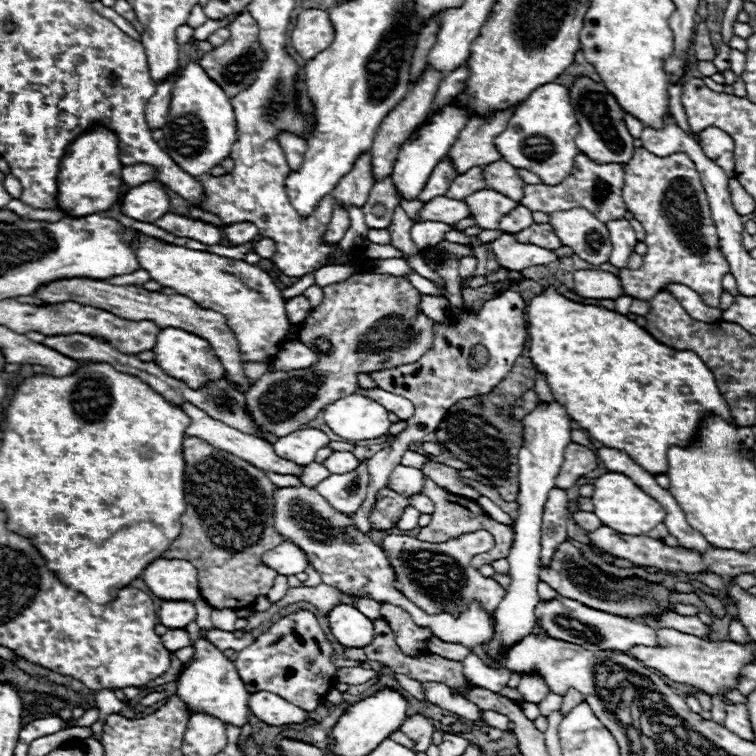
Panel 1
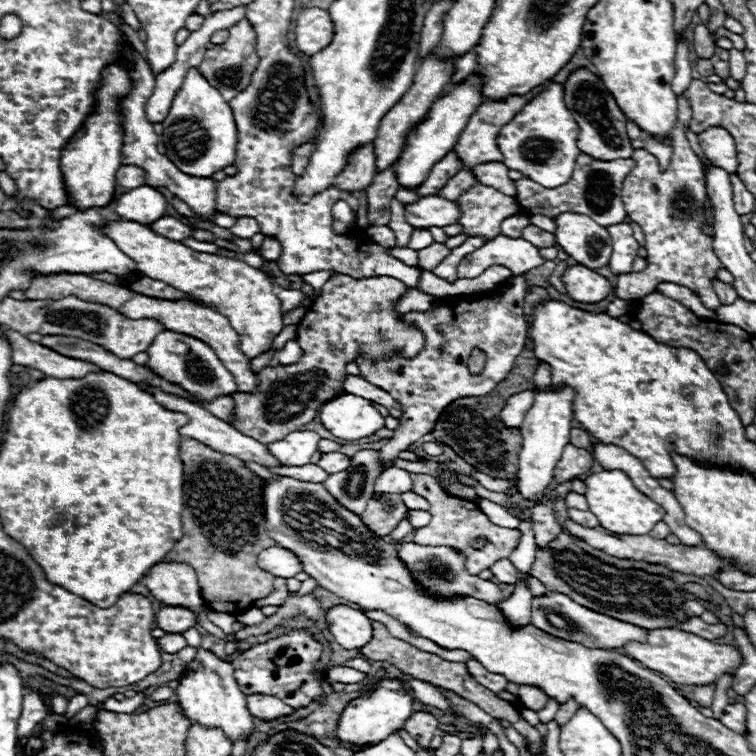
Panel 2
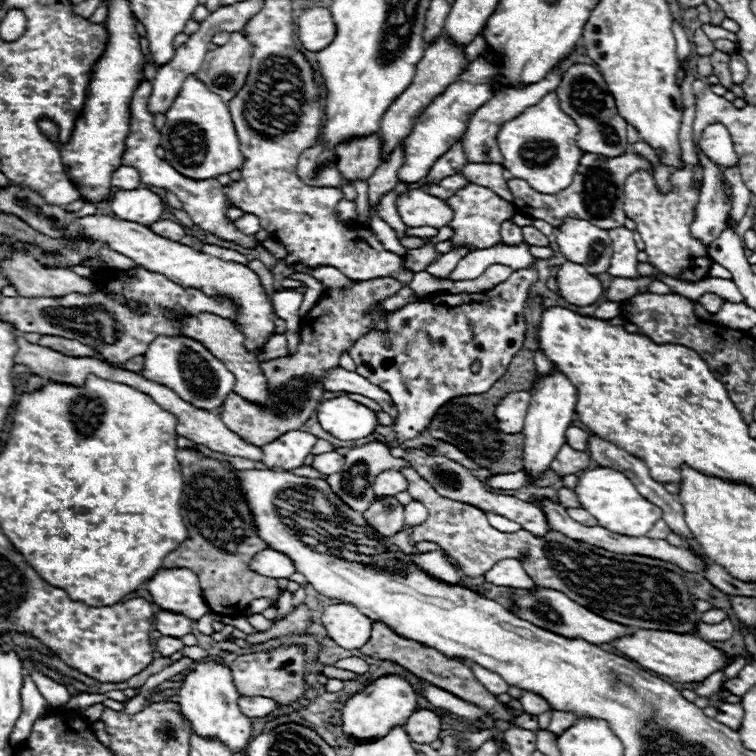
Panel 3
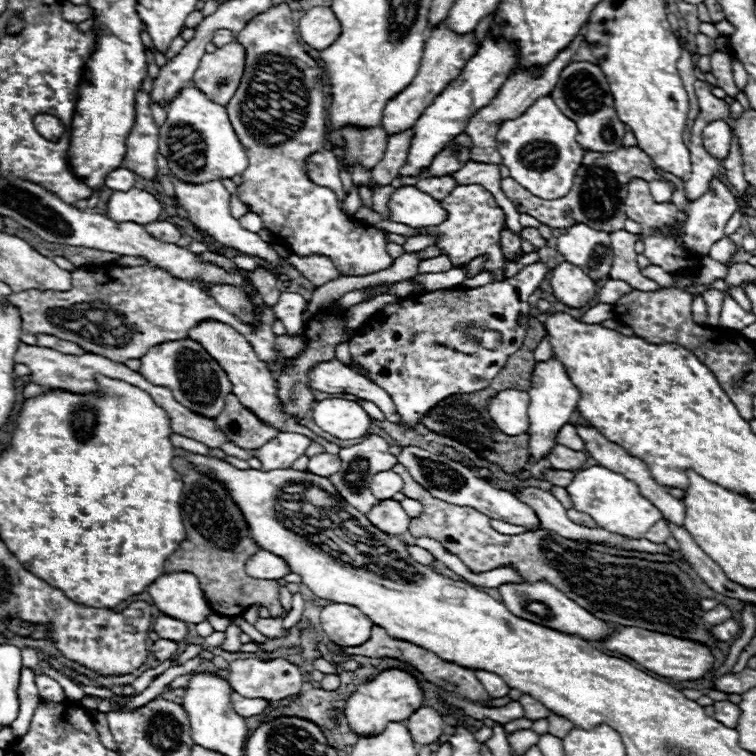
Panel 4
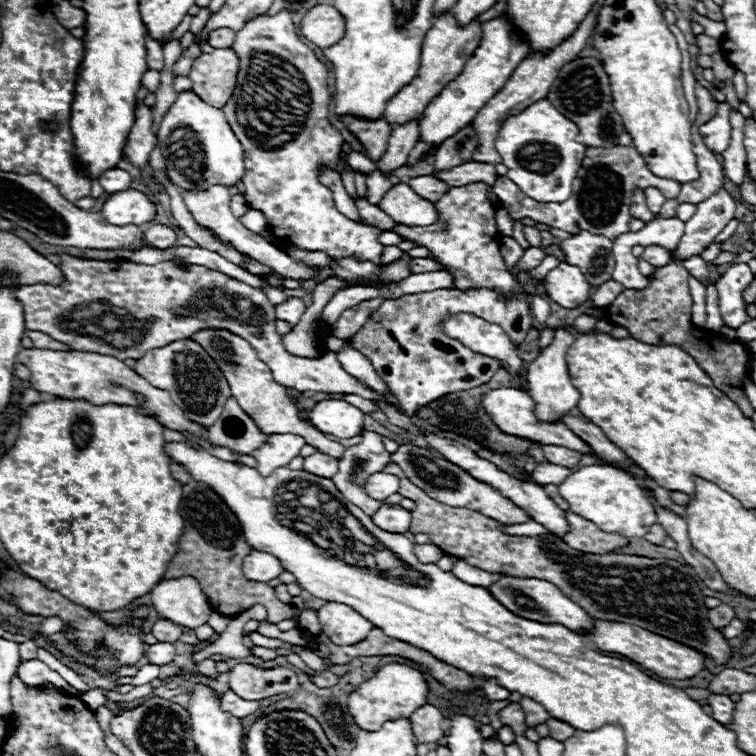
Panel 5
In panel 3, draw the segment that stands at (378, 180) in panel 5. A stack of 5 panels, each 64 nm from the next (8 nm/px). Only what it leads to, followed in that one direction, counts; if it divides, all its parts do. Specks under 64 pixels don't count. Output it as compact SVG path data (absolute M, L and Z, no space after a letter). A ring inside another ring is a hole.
M394 190L386 192L386 194L380 198L378 214L380 214L380 218L382 218L386 224L390 224L390 226L396 230L398 238L404 236L404 222L400 220L398 210L396 210L396 192L394 192Z

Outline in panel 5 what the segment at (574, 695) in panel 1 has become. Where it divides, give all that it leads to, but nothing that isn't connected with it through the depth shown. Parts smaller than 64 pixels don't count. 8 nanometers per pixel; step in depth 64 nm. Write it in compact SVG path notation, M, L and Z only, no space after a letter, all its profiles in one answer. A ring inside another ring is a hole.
M548 718L548 720L546 720L546 726L550 728L550 736L552 736L554 740L558 740L558 742L564 742L564 740L568 740L568 738L574 734L574 728L572 728L570 724L560 722L560 720L556 720L556 718Z

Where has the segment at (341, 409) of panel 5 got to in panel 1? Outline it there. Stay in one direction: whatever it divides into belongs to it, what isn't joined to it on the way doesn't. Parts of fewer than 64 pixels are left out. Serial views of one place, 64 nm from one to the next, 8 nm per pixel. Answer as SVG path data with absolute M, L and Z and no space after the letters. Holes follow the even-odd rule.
M350 394L324 408L326 426L344 440L370 440L388 432L388 410L378 402Z

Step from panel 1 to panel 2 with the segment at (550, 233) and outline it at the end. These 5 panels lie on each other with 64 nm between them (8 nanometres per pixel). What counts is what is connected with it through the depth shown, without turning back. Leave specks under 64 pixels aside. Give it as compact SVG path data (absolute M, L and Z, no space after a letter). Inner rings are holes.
M528 226L528 228L524 228L522 238L528 240L530 244L536 244L538 248L548 248L548 246L554 246L554 244L556 244L554 234L548 234L548 232L544 232L544 230L536 228L536 226Z

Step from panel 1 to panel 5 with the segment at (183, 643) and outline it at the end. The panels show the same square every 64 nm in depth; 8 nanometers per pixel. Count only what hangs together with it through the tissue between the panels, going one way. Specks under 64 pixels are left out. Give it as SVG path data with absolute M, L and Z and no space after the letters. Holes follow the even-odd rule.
M158 642L158 644L152 644L146 648L146 658L150 664L156 664L156 666L166 666L174 660L176 656L176 648L174 644L166 644L166 642Z

